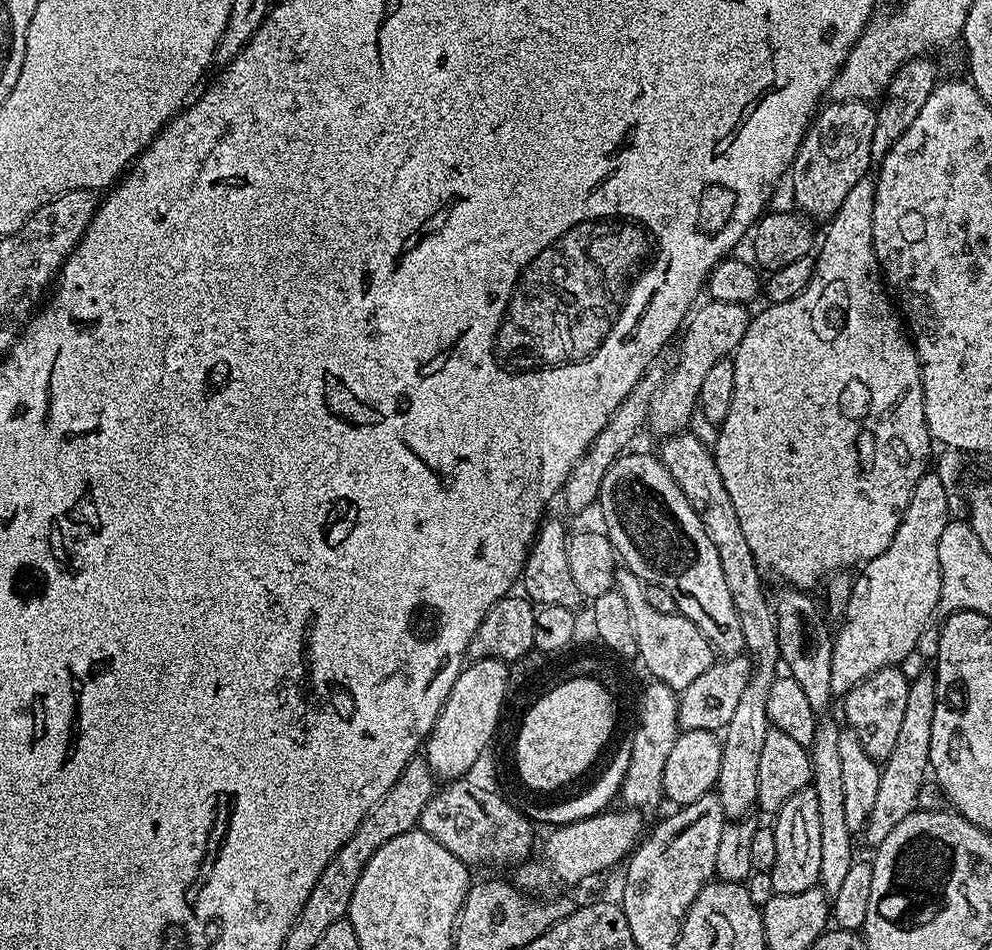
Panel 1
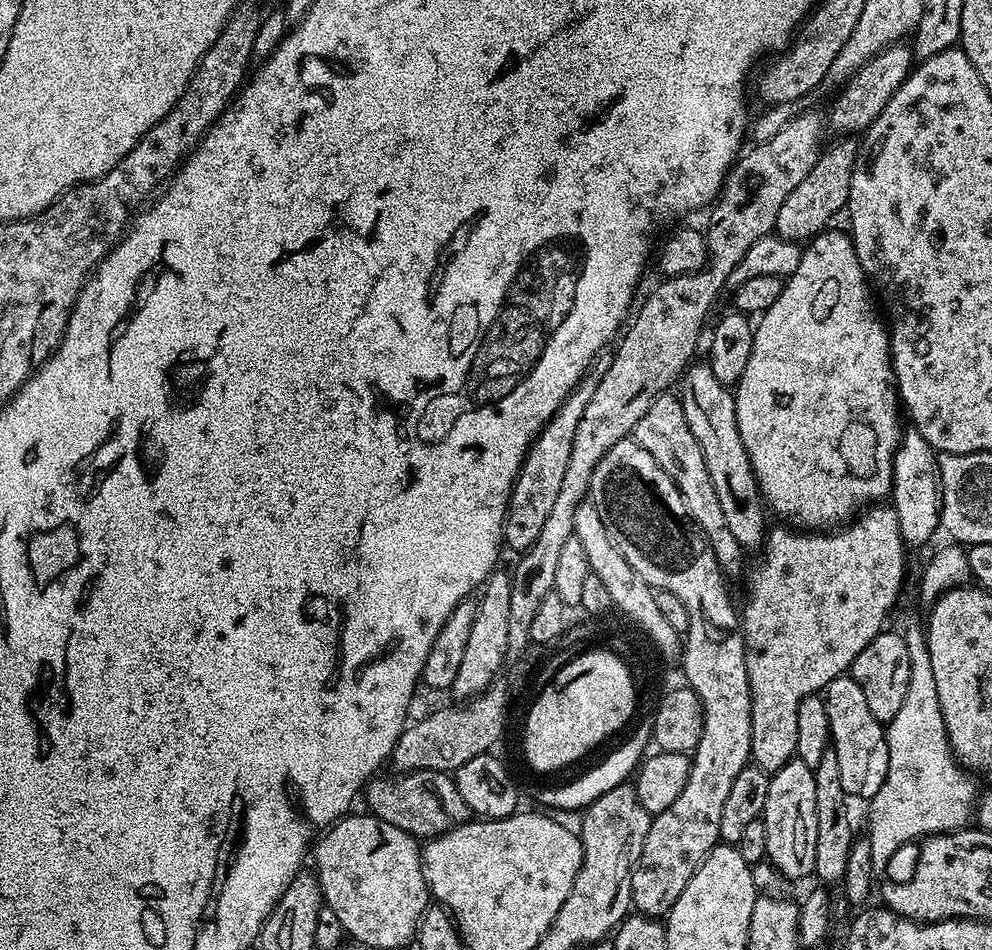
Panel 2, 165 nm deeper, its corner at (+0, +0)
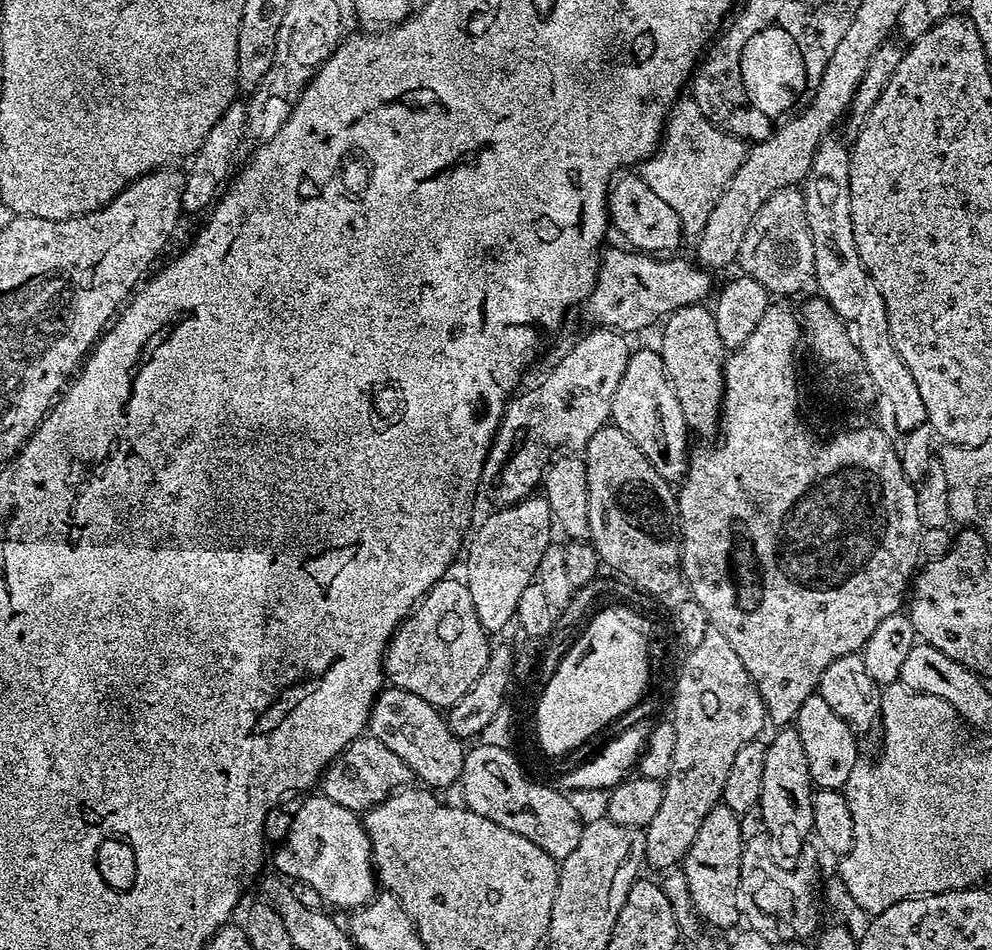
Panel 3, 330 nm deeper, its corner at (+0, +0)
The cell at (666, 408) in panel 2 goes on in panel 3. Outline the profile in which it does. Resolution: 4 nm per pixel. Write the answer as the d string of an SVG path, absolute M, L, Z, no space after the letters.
M655 347L640 348L637 352L635 349L629 355L624 373L618 378L618 386L613 391L610 410L614 427L622 430L622 434L629 436L634 446L646 454L650 466L658 470L663 480L676 482L683 477L688 469L690 429Z

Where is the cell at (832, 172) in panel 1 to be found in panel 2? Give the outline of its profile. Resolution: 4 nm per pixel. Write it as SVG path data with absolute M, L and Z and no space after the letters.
M899 42L882 49L875 57L868 60L855 73L848 77L846 83L839 89L840 97L832 106L832 113L826 116L826 124L836 134L863 133L886 110L886 102L896 93L896 88L908 77L914 67L914 52L907 43Z

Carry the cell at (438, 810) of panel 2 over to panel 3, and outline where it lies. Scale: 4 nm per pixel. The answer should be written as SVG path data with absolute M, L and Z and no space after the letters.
M361 734L329 762L318 781L318 788L326 798L330 798L330 802L338 802L338 806L346 806L351 812L363 814L393 792L405 787L413 776L406 762L385 743L371 734Z

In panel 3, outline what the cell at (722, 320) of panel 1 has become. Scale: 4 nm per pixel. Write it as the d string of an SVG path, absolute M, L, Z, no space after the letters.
M799 187L783 188L760 206L742 234L742 246L738 246L735 263L745 276L762 282L762 286L773 297L792 298L813 279L814 242L810 242L810 230L806 222L804 194Z

